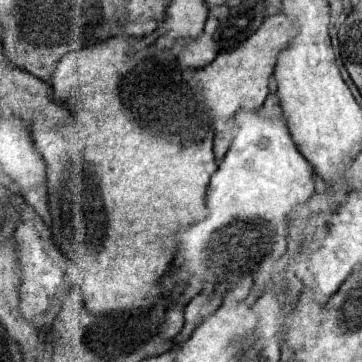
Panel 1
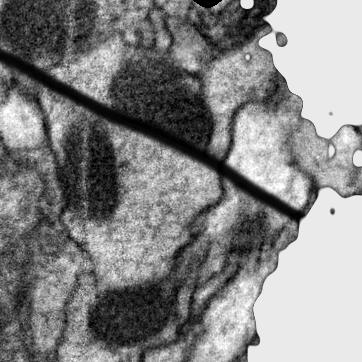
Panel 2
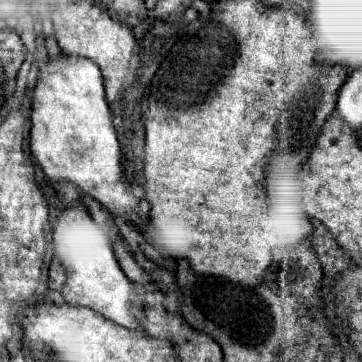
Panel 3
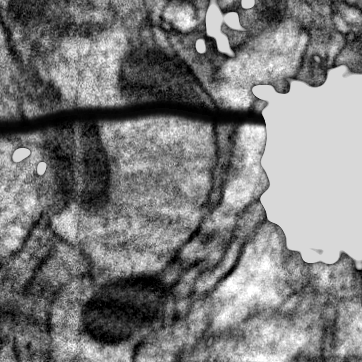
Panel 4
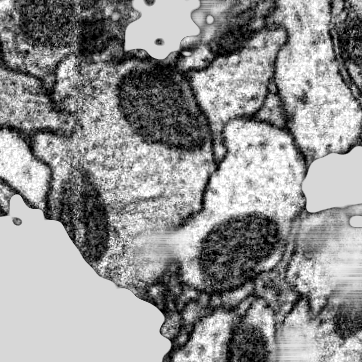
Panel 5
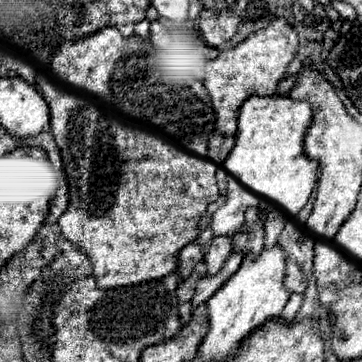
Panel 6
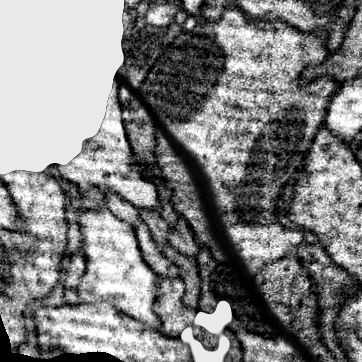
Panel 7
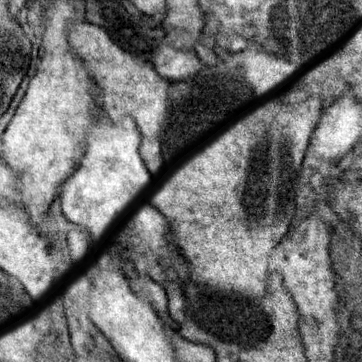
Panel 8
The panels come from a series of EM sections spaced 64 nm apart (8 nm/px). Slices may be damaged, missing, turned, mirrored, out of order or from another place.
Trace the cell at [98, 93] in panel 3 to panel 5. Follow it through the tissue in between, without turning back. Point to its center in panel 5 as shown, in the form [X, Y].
[250, 204]

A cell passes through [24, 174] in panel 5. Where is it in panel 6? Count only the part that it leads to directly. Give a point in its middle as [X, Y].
[20, 109]

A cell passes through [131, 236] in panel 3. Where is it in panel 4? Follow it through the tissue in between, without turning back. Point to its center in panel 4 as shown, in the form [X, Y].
[218, 244]

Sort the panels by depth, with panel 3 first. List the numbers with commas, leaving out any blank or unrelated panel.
3, 7, 4, 6, 2, 8, 1, 5

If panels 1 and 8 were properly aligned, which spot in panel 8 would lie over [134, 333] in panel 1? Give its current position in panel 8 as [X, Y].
[218, 320]

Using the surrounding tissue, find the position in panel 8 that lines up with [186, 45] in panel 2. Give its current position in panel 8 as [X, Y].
[180, 50]

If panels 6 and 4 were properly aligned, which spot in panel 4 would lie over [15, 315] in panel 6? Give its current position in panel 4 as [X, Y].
[9, 316]

